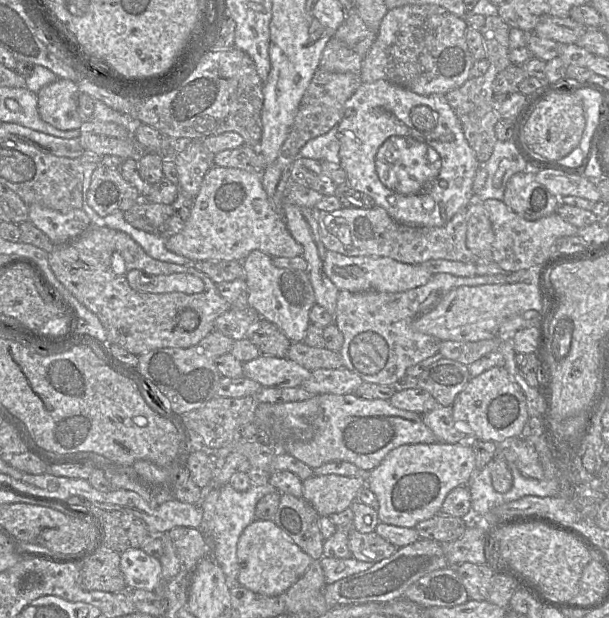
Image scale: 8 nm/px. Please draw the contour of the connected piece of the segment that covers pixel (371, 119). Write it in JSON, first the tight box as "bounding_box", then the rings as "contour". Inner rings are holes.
{"bounding_box":[337,80,483,227],"contour":[[[385,80],[362,83],[344,105],[343,117],[338,123],[337,137],[340,143],[340,166],[346,172],[348,185],[359,192],[369,195],[376,206],[385,209],[390,217],[398,223],[416,227],[441,227],[449,222],[457,212],[467,208],[475,200],[473,182],[477,169],[483,164],[478,161],[475,152],[468,144],[461,124],[446,100],[446,95],[431,94],[423,96]]]}

